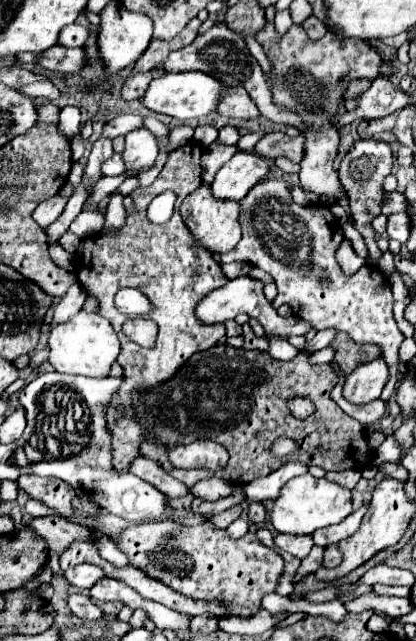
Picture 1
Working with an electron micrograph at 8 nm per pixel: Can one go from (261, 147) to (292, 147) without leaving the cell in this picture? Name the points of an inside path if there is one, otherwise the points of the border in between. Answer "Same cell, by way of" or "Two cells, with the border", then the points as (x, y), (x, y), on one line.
Same cell, by way of (277, 148)

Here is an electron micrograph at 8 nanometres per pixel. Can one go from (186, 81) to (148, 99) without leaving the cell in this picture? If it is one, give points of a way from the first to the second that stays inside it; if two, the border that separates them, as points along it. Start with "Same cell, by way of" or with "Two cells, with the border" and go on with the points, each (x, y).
Same cell, by way of (167, 85)

